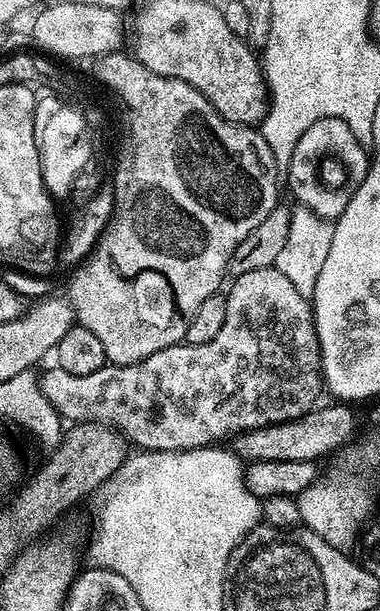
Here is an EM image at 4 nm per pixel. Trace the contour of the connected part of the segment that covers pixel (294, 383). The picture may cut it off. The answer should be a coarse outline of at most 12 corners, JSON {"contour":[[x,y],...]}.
{"contour":[[241,273],[225,327],[93,375],[52,367],[67,423],[136,450],[215,447],[325,393],[310,300]]}

